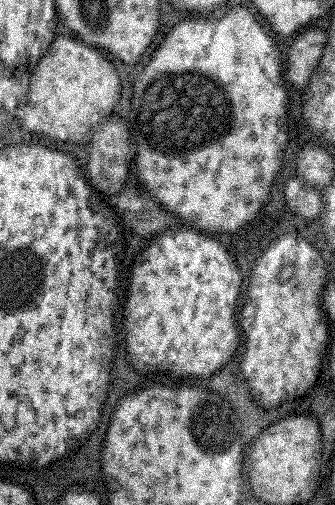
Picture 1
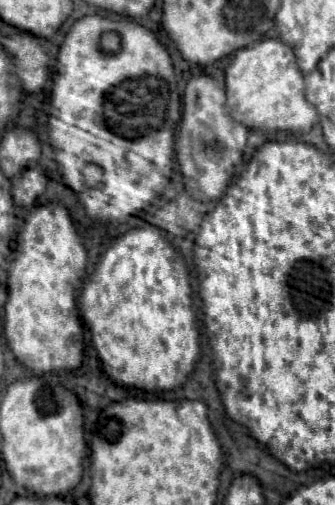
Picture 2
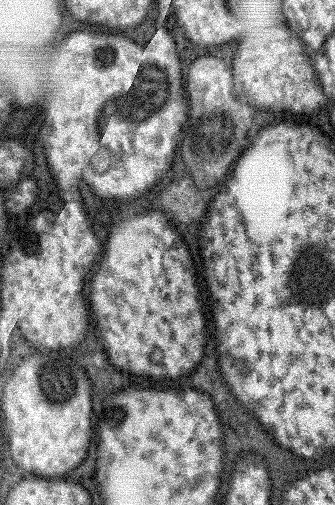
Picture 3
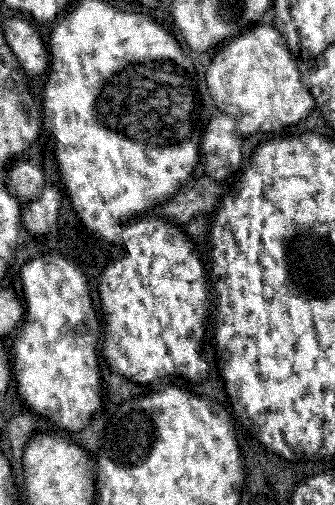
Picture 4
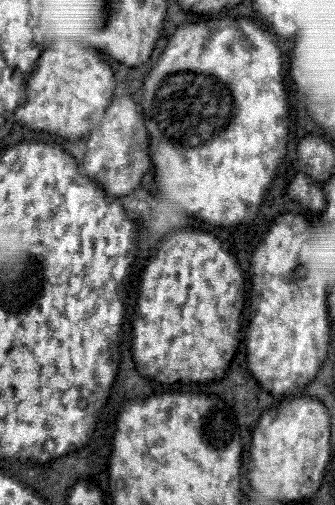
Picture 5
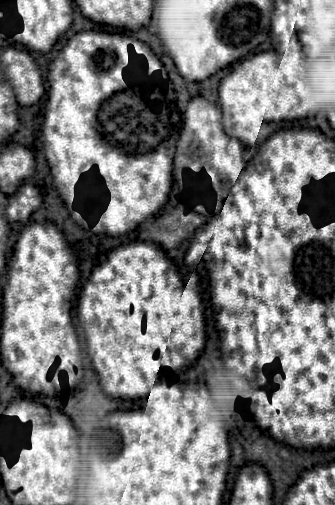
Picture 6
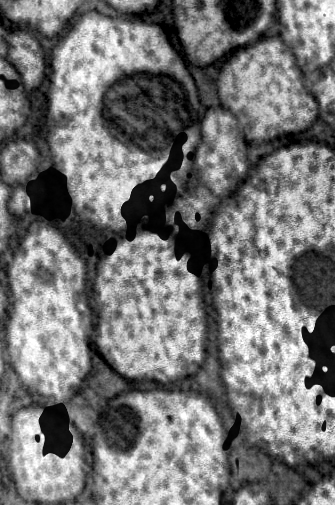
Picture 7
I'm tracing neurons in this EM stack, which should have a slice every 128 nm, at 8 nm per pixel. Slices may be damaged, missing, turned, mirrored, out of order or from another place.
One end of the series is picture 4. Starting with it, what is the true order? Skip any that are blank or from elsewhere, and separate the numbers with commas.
4, 1, 7, 5, 6, 2, 3

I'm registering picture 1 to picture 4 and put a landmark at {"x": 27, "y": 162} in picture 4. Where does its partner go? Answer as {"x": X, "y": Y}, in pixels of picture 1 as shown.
{"x": 313, "y": 152}

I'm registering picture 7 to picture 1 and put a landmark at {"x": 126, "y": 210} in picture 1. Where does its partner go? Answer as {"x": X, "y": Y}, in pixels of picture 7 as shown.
{"x": 208, "y": 210}

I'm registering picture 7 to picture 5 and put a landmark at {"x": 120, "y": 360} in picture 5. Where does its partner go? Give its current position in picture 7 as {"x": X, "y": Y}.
{"x": 214, "y": 360}

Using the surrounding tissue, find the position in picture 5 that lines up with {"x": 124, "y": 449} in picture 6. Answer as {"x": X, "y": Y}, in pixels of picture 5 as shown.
{"x": 205, "y": 435}

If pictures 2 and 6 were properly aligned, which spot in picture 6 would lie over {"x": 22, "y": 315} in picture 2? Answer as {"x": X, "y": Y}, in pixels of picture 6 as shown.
{"x": 17, "y": 329}

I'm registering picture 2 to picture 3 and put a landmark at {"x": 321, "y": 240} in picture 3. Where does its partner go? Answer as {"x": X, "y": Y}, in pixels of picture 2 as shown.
{"x": 314, "y": 255}

